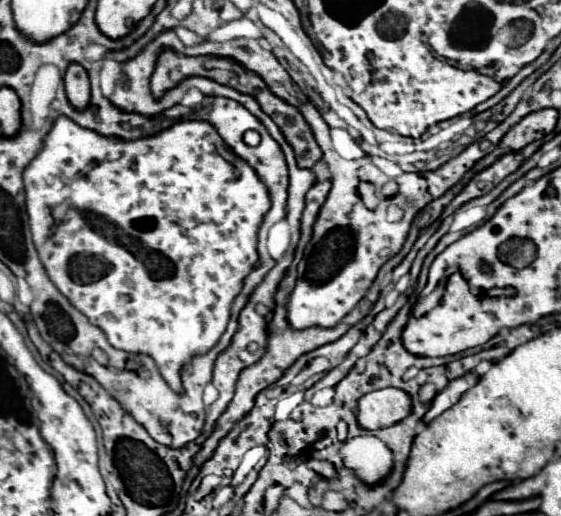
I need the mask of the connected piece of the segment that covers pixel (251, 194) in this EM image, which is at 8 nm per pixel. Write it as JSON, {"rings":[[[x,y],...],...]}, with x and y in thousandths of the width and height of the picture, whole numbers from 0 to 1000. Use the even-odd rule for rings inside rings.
{"rings":[[[105,225],[102,229],[102,236],[98,236],[98,244],[91,248],[91,256],[84,260],[84,267],[80,267],[80,275],[77,275],[77,287],[73,287],[73,295],[70,295],[70,302],[66,306],[59,306],[55,310],[55,318],[48,322],[52,329],[45,329],[45,337],[41,337],[41,349],[45,349],[45,376],[48,376],[48,411],[52,411],[52,434],[55,434],[55,450],[59,450],[59,469],[62,469],[62,481],[66,481],[66,488],[70,488],[70,500],[73,500],[73,508],[77,508],[77,516],[80,516],[80,523],[84,523],[84,531],[87,531],[87,539],[91,539],[91,547],[105,558],[105,566],[112,566],[112,574],[119,574],[119,581],[141,601],[141,605],[148,605],[159,620],[162,620],[162,628],[169,628],[169,632],[176,632],[187,647],[191,647],[191,655],[194,655],[194,663],[198,663],[198,671],[205,671],[205,674],[212,674],[212,678],[223,678],[223,682],[251,682],[251,686],[262,686],[262,690],[269,690],[273,698],[276,698],[276,705],[283,705],[283,709],[305,709],[308,705],[308,729],[291,729],[294,736],[298,736],[298,744],[312,756],[312,760],[326,760],[324,740],[319,736],[319,729],[323,729],[323,713],[344,694],[344,690],[351,690],[351,686],[365,686],[365,682],[373,682],[383,667],[387,667],[387,659],[390,659],[390,651],[401,643],[401,636],[405,636],[405,624],[408,624],[408,597],[412,597],[412,585],[415,585],[415,578],[426,570],[426,562],[430,562],[430,554],[433,554],[433,539],[447,527],[447,519],[455,516],[455,508],[458,508],[458,446],[462,446],[462,434],[465,434],[465,426],[469,426],[469,415],[476,411],[476,403],[483,399],[483,388],[480,388],[480,372],[476,372],[476,364],[472,364],[472,357],[462,349],[462,341],[455,337],[455,329],[447,326],[447,345],[444,345],[444,318],[440,314],[433,314],[430,306],[422,306],[415,295],[412,295],[412,302],[405,298],[405,283],[401,283],[401,275],[390,267],[390,260],[383,256],[383,248],[376,244],[376,240],[369,240],[369,236],[355,236],[355,233],[333,233],[333,236],[316,236],[316,240],[308,240],[305,248],[298,248],[298,252],[291,252],[291,256],[283,256],[283,260],[276,260],[276,264],[269,264],[269,267],[262,267],[262,271],[237,271],[237,275],[226,275],[226,271],[198,271],[198,267],[187,267],[187,264],[176,264],[176,260],[169,260],[169,256],[162,256],[162,252],[152,252],[152,248],[141,248],[134,236],[127,236],[119,225]]]}

